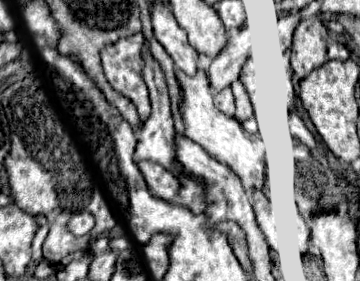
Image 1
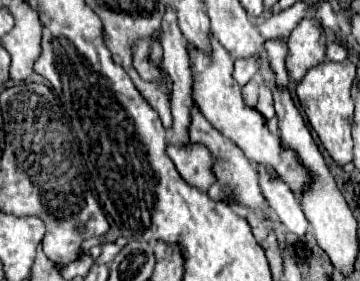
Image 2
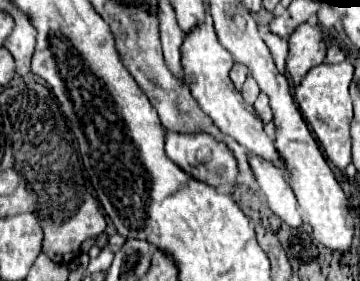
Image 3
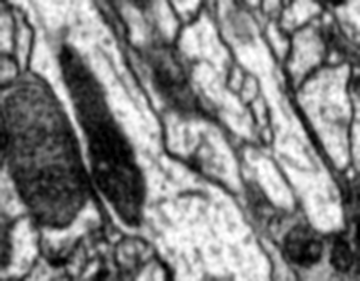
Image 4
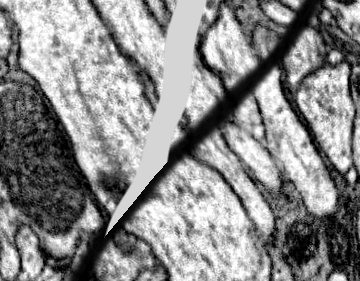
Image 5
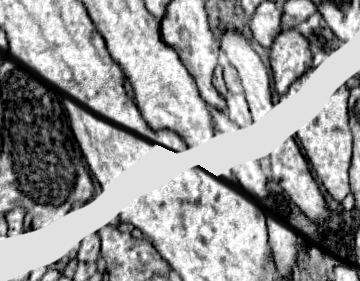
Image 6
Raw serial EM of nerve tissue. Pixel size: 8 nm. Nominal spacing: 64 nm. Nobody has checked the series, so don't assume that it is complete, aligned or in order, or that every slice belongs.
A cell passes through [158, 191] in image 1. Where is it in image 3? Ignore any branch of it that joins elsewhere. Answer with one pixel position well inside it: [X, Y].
[205, 160]

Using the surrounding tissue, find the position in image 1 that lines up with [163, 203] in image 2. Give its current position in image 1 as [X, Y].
[133, 212]

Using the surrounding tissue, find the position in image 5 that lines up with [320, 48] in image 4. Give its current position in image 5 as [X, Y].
[319, 43]

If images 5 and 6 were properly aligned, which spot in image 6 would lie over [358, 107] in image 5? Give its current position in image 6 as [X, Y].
[357, 131]

